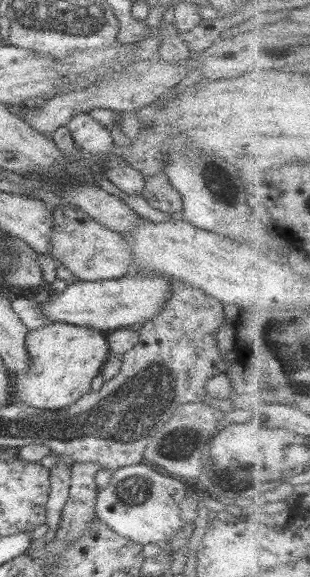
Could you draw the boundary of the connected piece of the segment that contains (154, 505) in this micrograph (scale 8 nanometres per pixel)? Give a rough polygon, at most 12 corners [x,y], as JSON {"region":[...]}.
{"region":[[140,462],[116,469],[94,514],[141,547],[181,531],[186,484]]}

